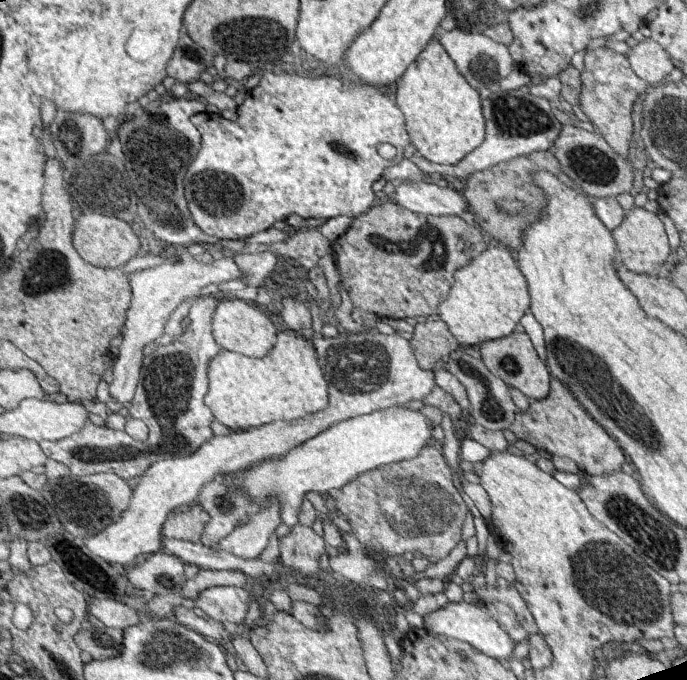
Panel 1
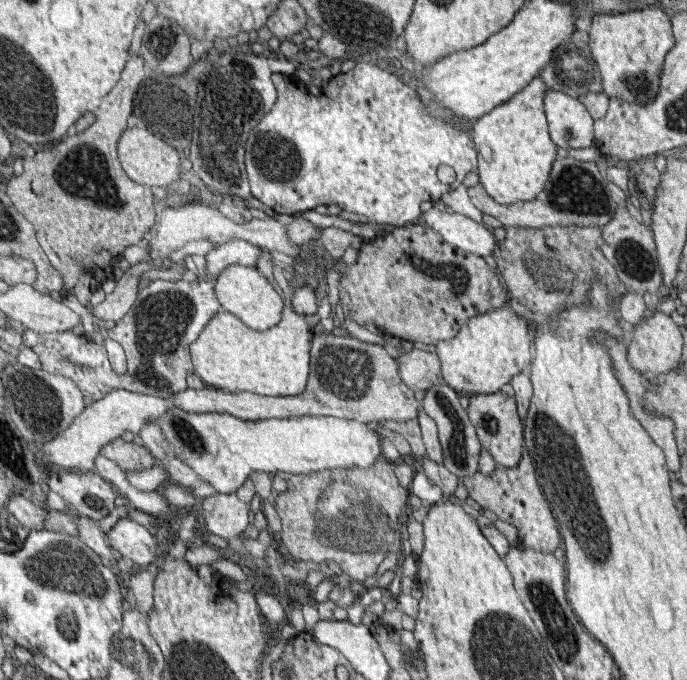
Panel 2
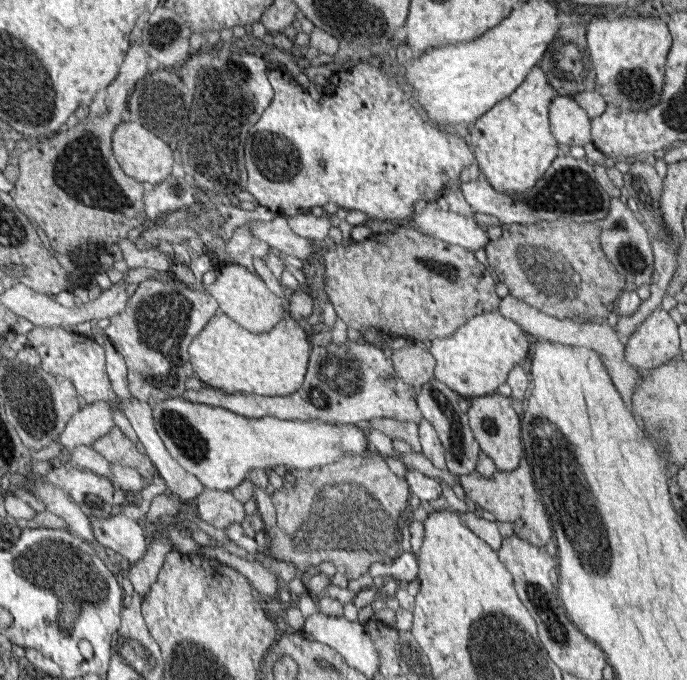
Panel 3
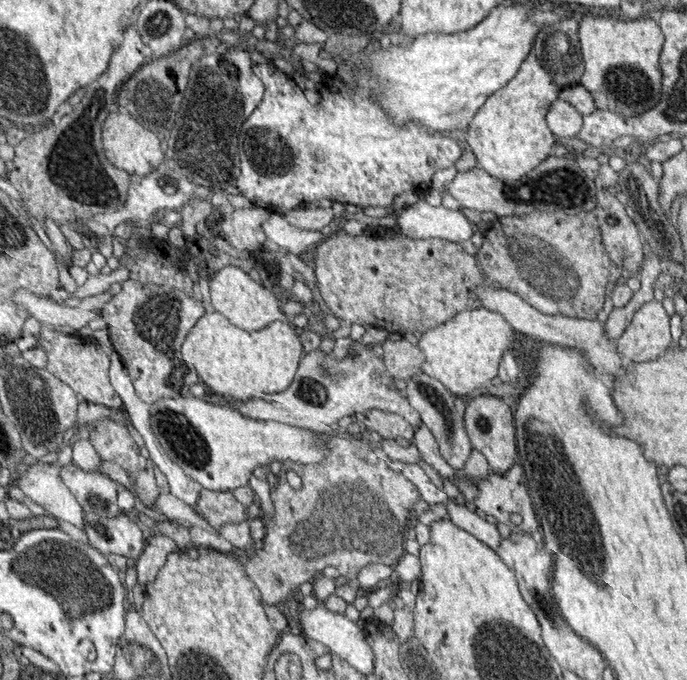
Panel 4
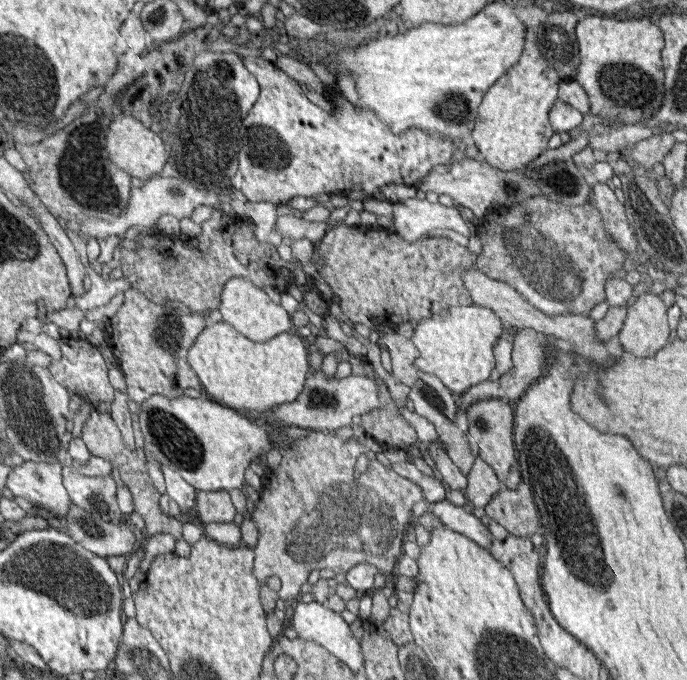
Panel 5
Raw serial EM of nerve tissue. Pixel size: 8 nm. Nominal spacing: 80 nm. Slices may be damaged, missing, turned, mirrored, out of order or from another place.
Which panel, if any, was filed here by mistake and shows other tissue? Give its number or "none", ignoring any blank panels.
none

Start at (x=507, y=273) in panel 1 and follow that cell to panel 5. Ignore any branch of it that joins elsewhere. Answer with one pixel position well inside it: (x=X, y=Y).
(x=458, y=346)

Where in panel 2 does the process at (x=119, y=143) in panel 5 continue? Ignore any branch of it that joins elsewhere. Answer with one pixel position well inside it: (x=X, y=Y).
(x=147, y=160)

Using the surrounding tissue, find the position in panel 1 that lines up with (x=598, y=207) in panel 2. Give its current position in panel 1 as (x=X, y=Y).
(x=536, y=127)

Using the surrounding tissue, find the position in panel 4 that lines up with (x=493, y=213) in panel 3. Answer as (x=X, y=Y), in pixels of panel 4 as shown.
(x=488, y=210)

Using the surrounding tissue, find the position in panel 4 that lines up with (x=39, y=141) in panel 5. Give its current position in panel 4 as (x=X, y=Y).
(x=29, y=132)

